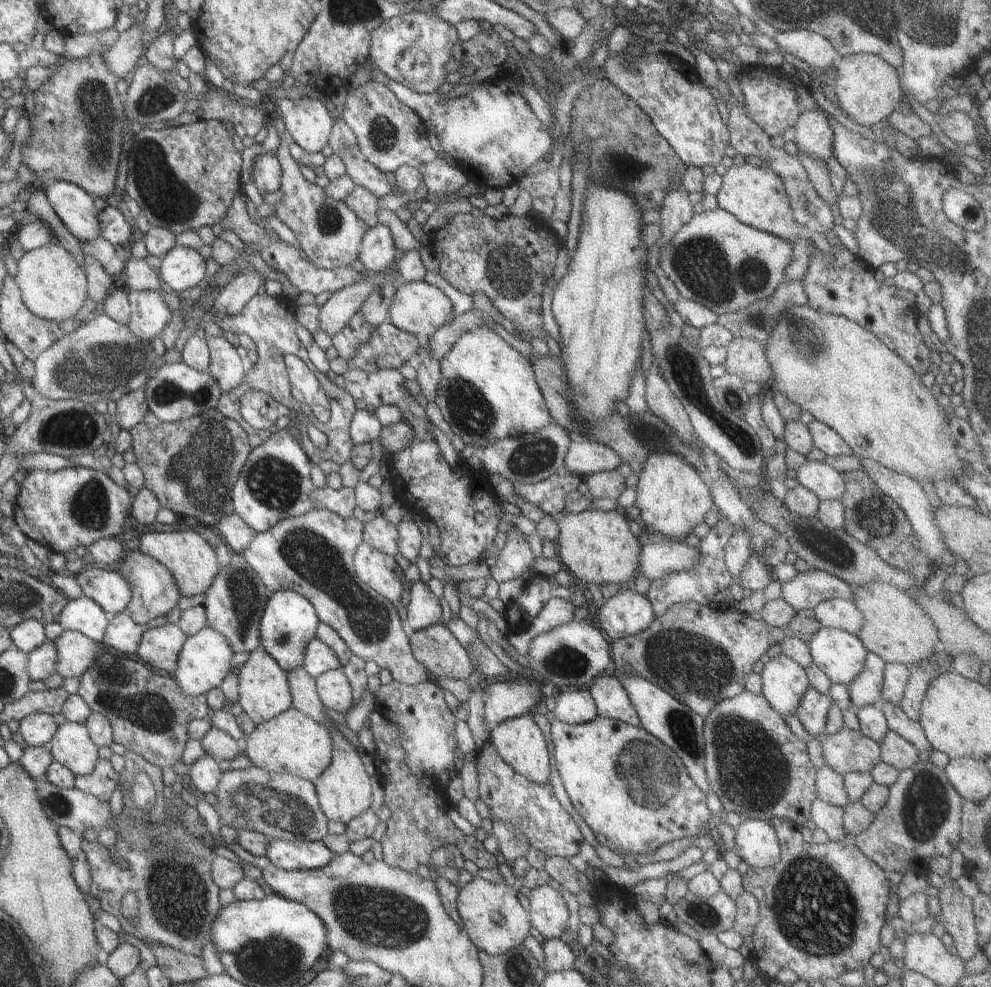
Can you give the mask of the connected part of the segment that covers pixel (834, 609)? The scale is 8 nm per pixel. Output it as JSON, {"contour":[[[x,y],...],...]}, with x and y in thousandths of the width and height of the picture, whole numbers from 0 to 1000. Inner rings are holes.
{"contour":[[[841,605],[826,610],[819,619],[828,635],[849,637],[864,642],[869,634],[870,622],[857,607]]]}

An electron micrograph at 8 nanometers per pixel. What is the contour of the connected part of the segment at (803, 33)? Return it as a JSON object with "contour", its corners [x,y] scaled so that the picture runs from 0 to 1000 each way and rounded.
{"contour":[[[812,29],[786,31],[779,40],[786,49],[814,63],[820,70],[845,65],[848,55],[829,36]]]}

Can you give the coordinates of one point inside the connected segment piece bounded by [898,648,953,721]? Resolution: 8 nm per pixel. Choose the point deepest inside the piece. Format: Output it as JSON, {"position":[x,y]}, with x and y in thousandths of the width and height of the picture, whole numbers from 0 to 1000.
{"position":[930,681]}

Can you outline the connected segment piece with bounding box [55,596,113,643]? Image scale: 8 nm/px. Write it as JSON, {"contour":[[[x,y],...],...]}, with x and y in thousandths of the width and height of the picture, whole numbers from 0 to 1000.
{"contour":[[[84,604],[69,607],[55,628],[65,639],[78,639],[97,651],[103,651],[106,635],[114,624]]]}

